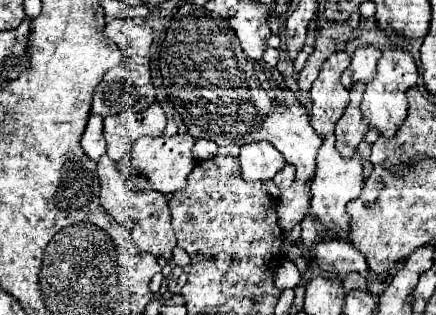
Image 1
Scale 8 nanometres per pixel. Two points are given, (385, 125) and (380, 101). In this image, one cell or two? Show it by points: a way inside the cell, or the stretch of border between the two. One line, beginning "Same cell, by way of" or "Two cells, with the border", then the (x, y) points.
Same cell, by way of (379, 113)

